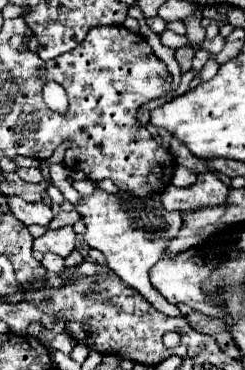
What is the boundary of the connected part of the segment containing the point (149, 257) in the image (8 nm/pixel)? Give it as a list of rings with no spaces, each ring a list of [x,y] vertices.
[[[95,189],[91,195],[83,195],[81,203],[75,205],[75,211],[81,215],[81,221],[87,227],[85,243],[105,255],[109,269],[113,269],[129,287],[137,289],[149,303],[153,303],[157,311],[173,317],[181,315],[175,305],[167,303],[167,299],[155,291],[147,275],[149,269],[161,259],[161,253],[167,245],[165,239],[171,239],[179,233],[183,225],[179,211],[165,211],[157,199],[121,199],[121,195],[107,193],[103,189]]]

